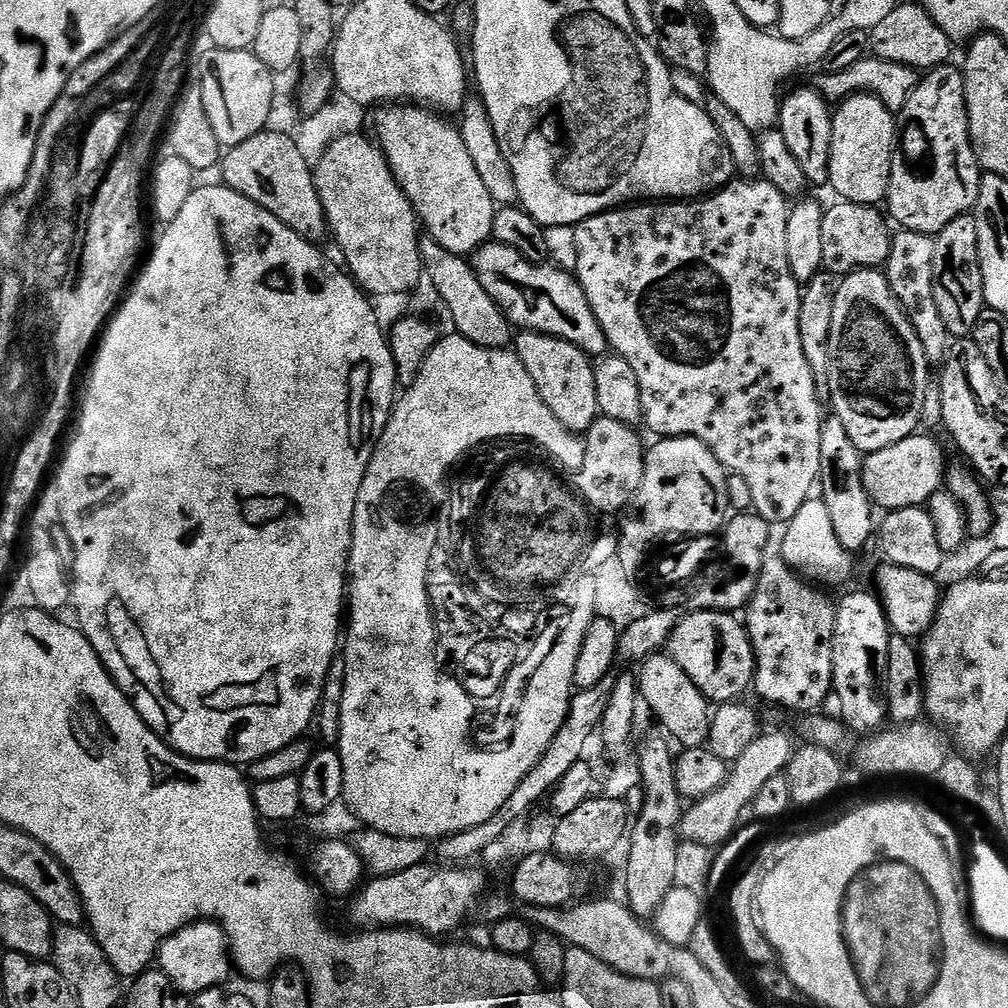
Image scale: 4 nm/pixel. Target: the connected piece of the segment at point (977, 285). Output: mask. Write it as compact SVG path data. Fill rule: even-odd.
M971 215L960 216L950 226L937 232L934 239L936 242L936 249L934 250L934 302L938 302L938 314L942 314L942 322L946 322L949 337L971 337L974 326L978 322L978 314L982 314L986 307L975 219Z

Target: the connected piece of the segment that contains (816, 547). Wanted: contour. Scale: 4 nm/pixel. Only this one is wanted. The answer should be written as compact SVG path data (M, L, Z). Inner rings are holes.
M809 497L785 527L786 532L778 552L793 571L821 585L840 586L851 578L855 560L853 553L841 546L834 526L831 525L830 513L821 497Z

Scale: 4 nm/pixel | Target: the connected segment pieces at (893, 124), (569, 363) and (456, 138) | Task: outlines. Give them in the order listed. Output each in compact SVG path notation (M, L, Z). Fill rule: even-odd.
M875 94L848 97L835 109L828 163L828 184L841 201L880 206L888 195L892 155L898 147L898 120Z
M521 331L514 340L516 357L526 366L526 374L534 378L534 386L546 402L550 414L570 431L587 434L590 426L600 416L598 386L594 386L594 360L578 346L562 338L544 336L540 332Z
M384 106L377 112L380 112L376 116L375 132L378 147L392 170L392 179L398 182L412 204L423 231L456 256L467 257L489 243L498 205L490 198L490 190L486 190L486 185L482 183L482 177L470 159L470 150L466 150L466 142L462 142L459 127L455 123L447 124L443 115L424 106Z

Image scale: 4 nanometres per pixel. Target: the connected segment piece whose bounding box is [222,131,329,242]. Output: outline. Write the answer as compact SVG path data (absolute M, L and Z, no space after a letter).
M262 131L238 146L227 149L222 156L223 183L238 194L250 198L262 210L270 210L278 222L290 226L304 240L320 242L329 235L328 219L318 198L313 165L302 158L291 135Z

